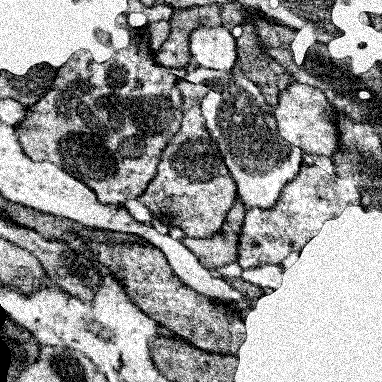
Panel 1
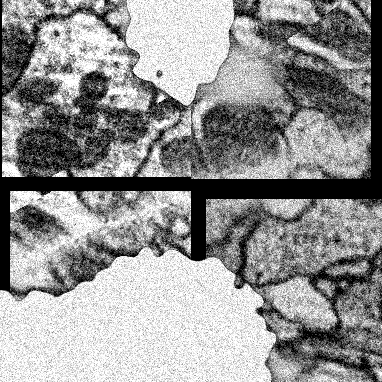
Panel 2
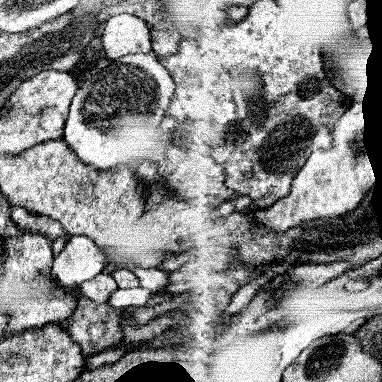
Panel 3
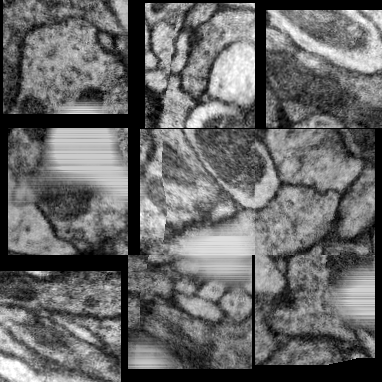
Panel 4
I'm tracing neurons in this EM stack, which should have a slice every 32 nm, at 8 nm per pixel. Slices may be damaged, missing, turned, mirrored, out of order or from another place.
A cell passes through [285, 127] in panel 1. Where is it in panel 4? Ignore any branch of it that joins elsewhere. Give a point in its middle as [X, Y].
[307, 155]

